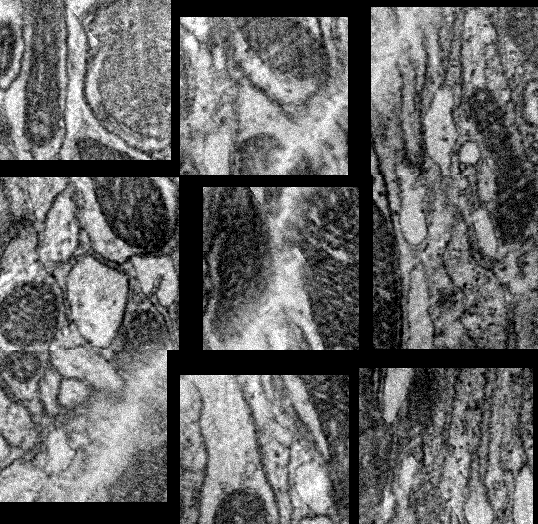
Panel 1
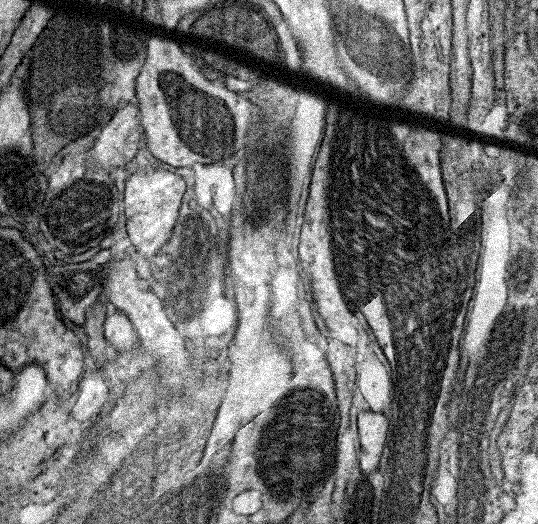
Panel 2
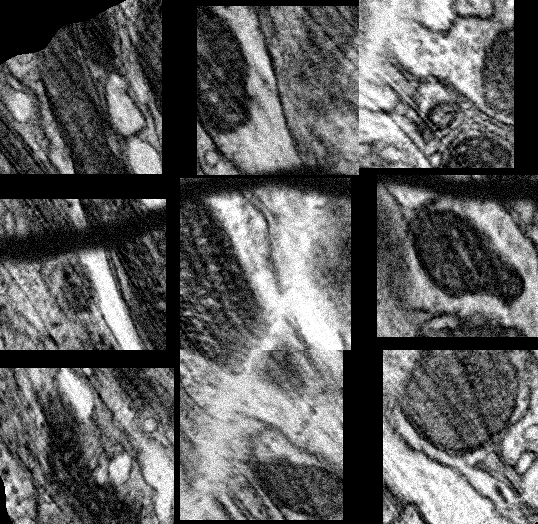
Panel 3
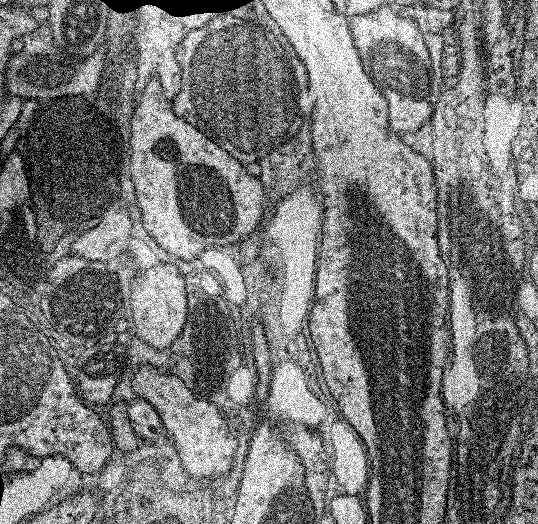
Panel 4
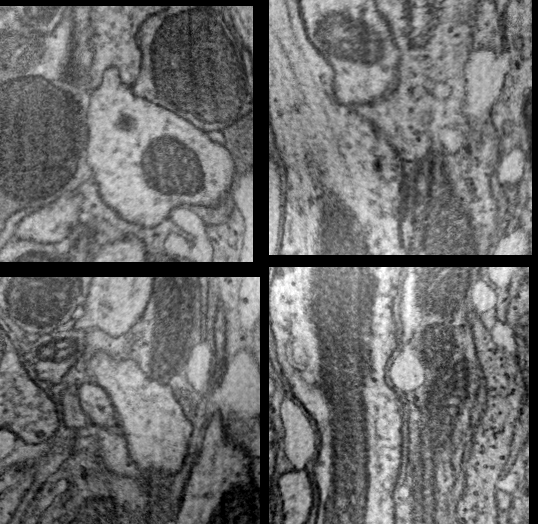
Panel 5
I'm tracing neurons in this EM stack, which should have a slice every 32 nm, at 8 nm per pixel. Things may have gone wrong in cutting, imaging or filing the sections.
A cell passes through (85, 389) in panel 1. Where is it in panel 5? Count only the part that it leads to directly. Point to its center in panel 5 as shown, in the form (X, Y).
(94, 399)

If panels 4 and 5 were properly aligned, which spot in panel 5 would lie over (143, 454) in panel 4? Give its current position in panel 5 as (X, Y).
(90, 430)

